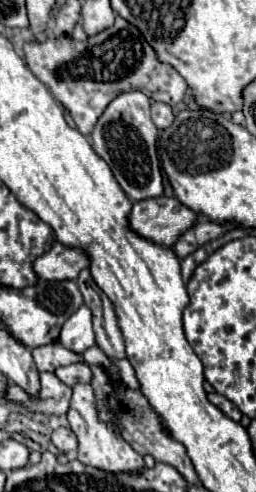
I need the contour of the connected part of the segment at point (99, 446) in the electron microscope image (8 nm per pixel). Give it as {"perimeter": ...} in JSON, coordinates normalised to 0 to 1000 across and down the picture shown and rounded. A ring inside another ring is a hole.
{"perimeter":[[[348,780],[285,785],[285,809],[277,809],[277,829],[262,837],[262,854],[309,894],[301,935],[316,943],[371,947],[410,959],[488,959],[488,963],[543,963],[566,955],[559,927],[543,927],[488,894],[473,894],[473,886],[457,886],[457,878],[441,878],[441,870],[426,870],[426,862],[410,862],[379,850],[379,833],[363,821],[363,789],[348,789]]]}

